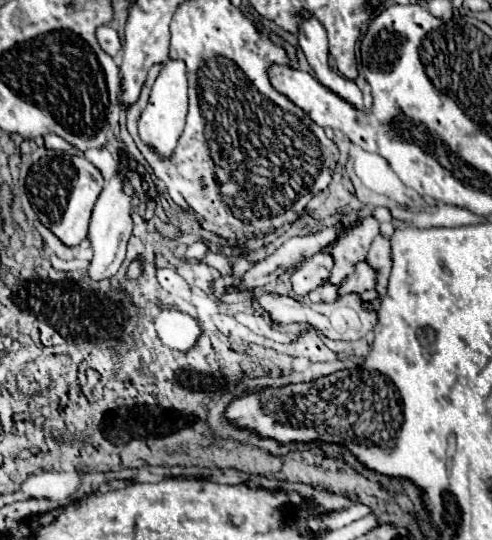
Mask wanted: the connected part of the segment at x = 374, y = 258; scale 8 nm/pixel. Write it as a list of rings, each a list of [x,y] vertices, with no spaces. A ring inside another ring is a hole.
[[[378,235],[370,247],[366,263],[370,263],[370,267],[374,267],[374,271],[378,271],[378,283],[376,283],[378,299],[374,299],[374,303],[362,303],[362,307],[366,307],[368,311],[378,311],[378,305],[386,295],[386,283],[388,283],[390,267],[392,267],[392,263],[390,263],[390,241],[384,239],[382,235]]]

